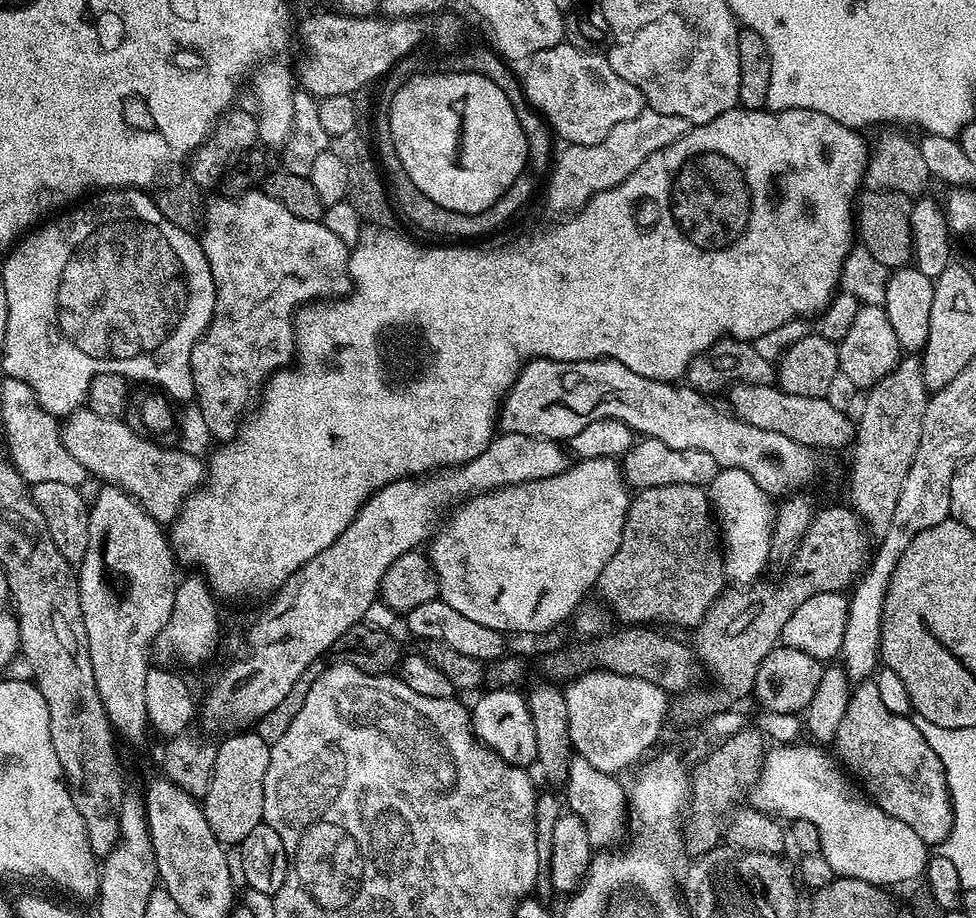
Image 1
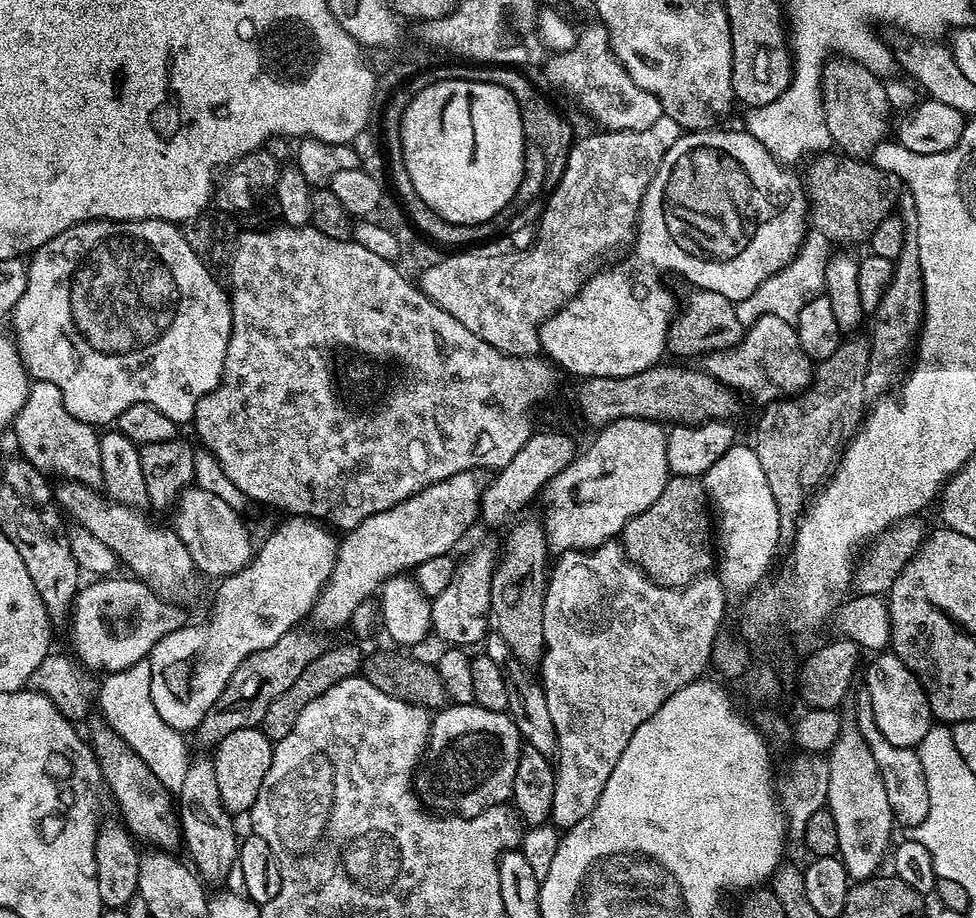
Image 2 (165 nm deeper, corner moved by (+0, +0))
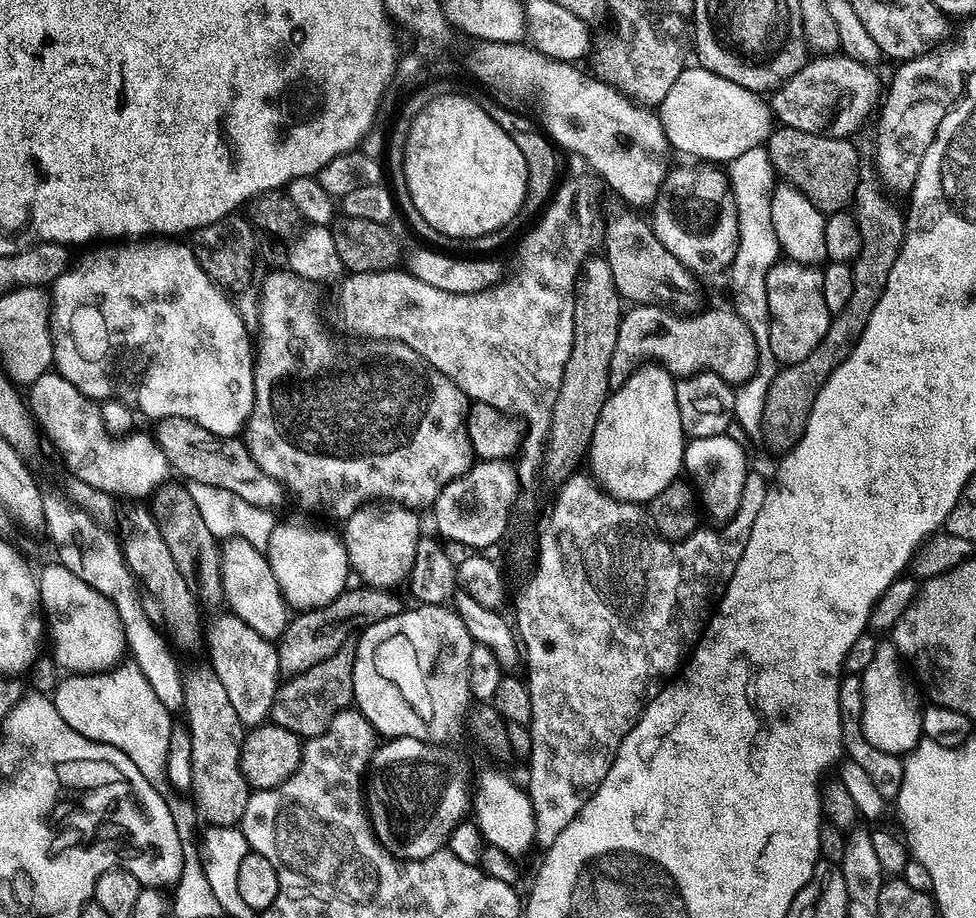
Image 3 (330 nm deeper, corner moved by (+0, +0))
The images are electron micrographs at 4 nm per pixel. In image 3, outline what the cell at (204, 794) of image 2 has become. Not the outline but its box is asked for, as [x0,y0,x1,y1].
[123,510,250,827]

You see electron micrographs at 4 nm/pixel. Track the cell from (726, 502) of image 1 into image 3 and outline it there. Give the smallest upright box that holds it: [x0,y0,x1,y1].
[683,434,750,521]

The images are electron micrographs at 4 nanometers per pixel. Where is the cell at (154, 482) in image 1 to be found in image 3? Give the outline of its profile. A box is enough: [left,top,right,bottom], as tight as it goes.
[219,536,290,642]

